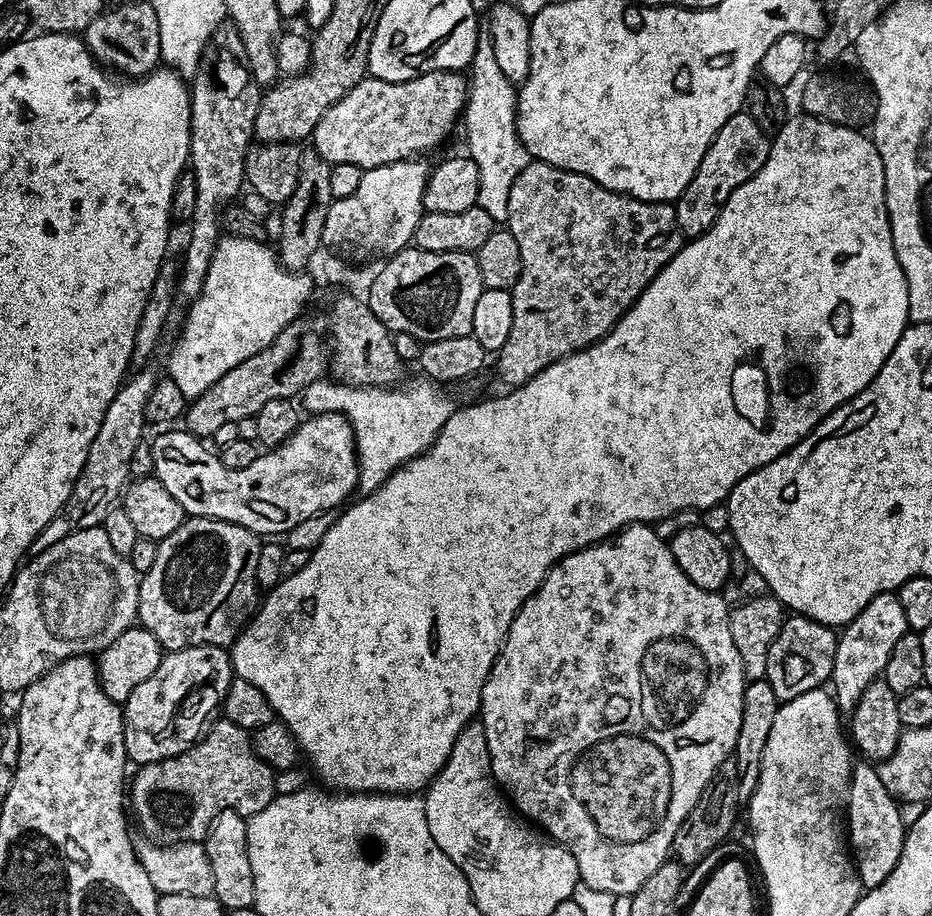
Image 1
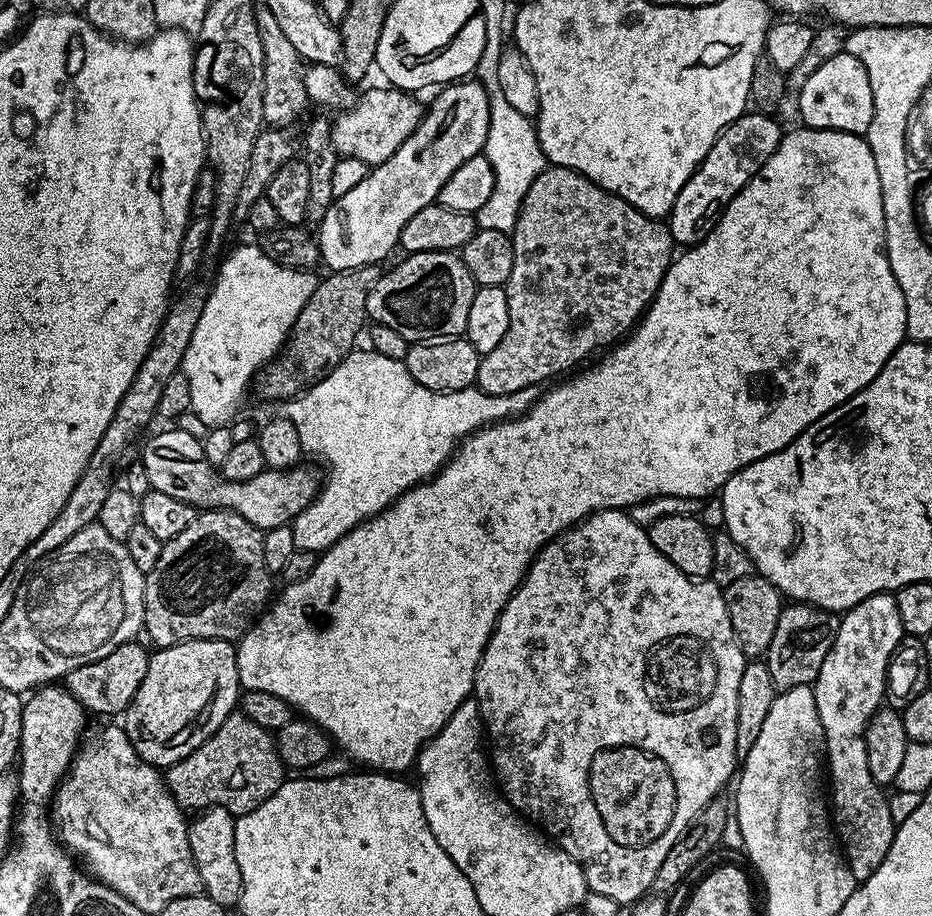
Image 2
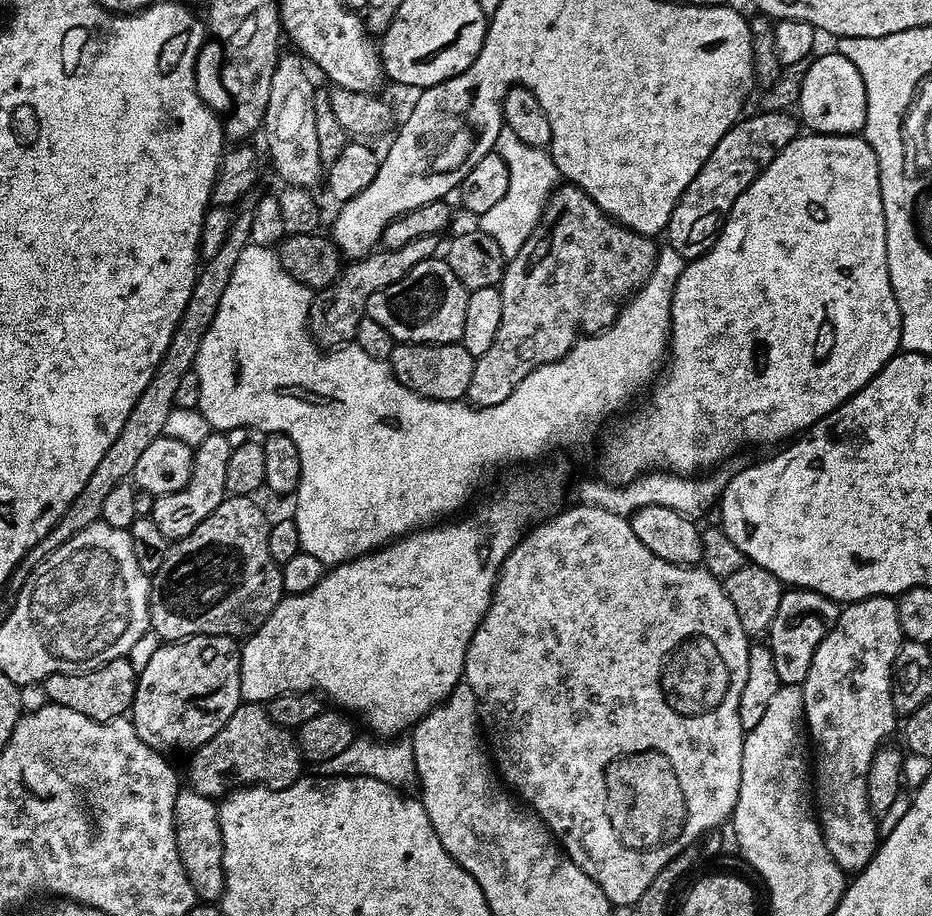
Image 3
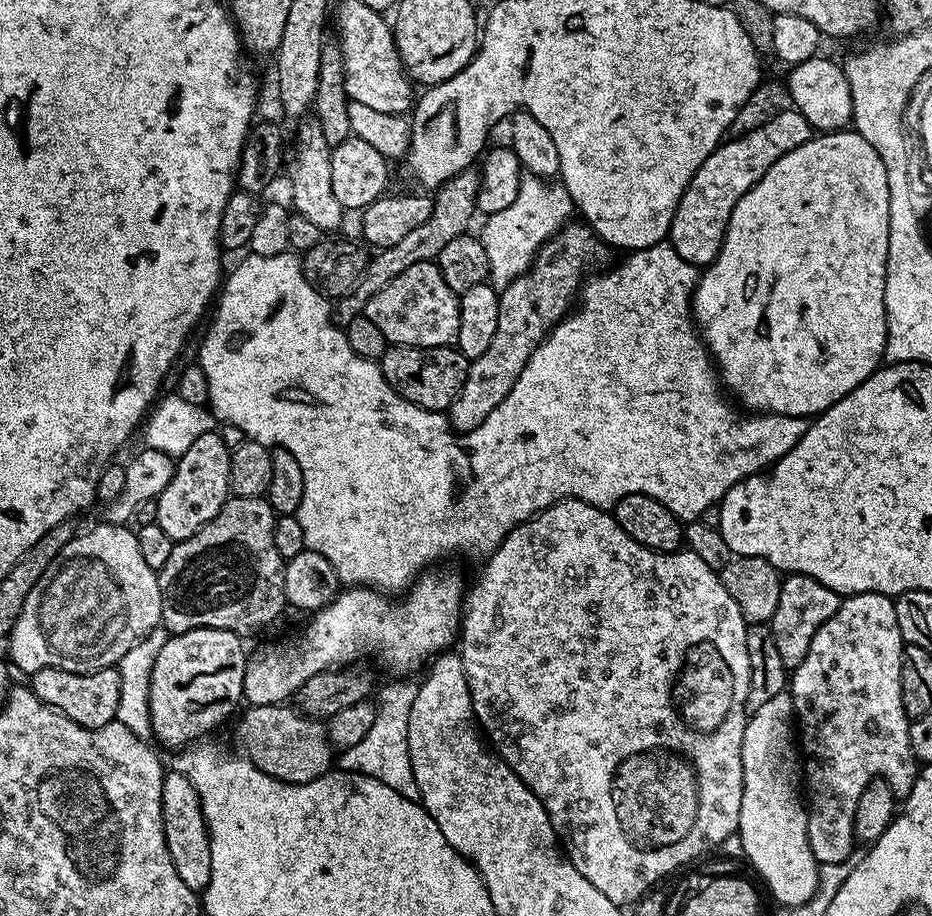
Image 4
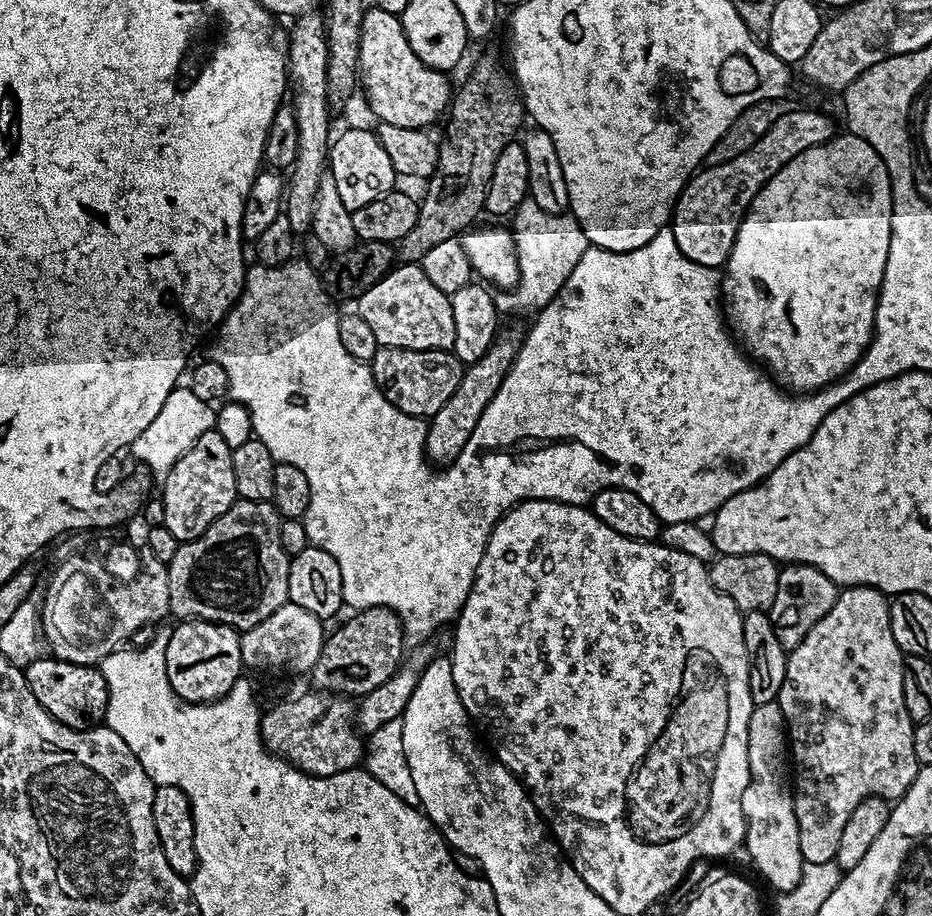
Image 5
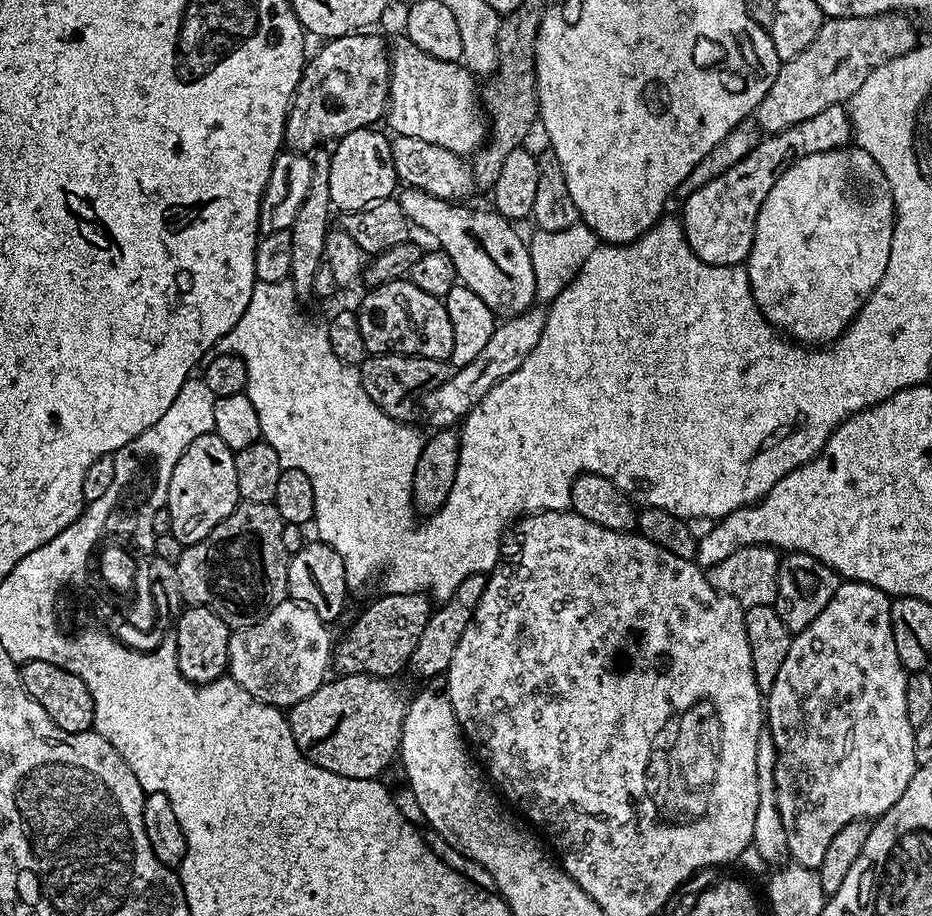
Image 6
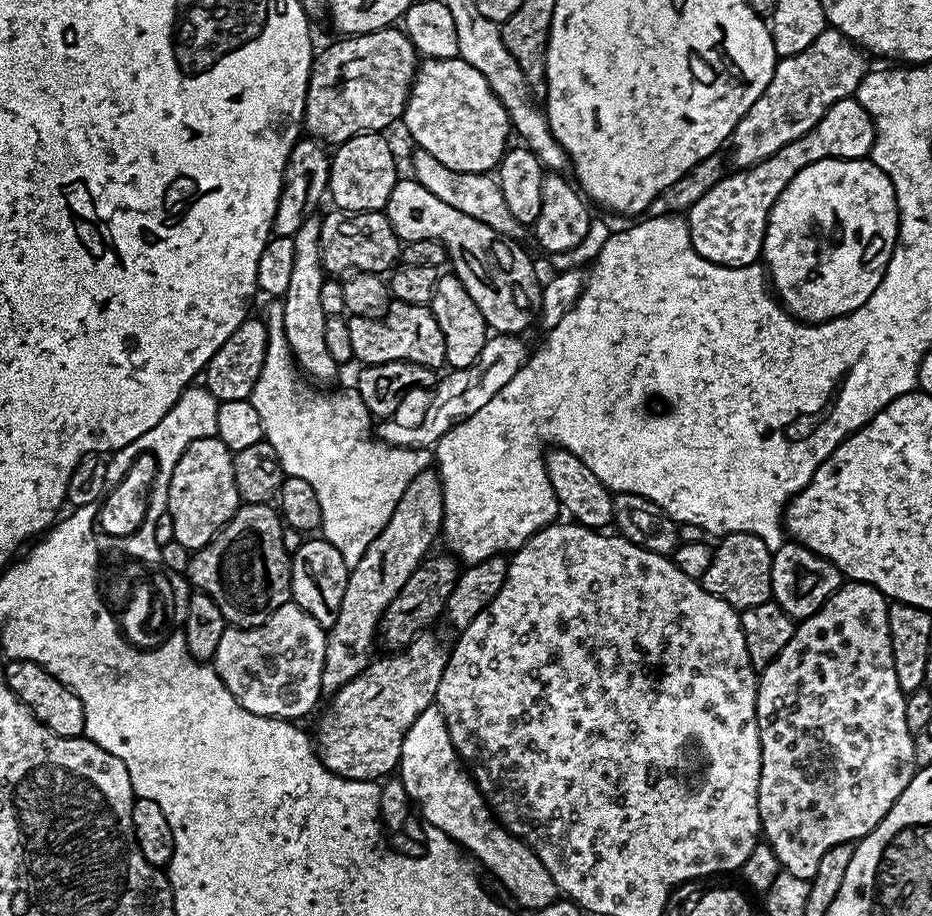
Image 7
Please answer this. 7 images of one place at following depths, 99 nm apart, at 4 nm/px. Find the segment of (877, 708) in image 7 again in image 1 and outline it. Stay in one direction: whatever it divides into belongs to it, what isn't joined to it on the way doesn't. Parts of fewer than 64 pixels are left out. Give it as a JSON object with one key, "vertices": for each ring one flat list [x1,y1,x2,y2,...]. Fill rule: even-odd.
{"vertices":[[891,592,878,594,849,624,843,625,836,642,830,677,830,691,841,713,853,712,866,688,881,679,886,662,890,659,890,650,894,650,898,638,909,630,899,595],[860,762,853,767,846,801,846,843,861,889,877,888,886,882,886,878,897,875,898,858,902,858,906,835,906,820,904,824,900,809,901,805,886,790,871,763]]}

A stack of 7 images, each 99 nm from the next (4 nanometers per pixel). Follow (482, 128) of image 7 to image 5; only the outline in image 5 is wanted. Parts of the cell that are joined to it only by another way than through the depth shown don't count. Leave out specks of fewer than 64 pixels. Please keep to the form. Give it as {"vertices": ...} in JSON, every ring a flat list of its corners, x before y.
{"vertices":[[375,6,369,7,362,18,362,38,360,39,359,83,362,85,362,96,368,99,368,108,377,116,380,124,390,126,406,126,407,128,427,129,440,115,447,113,454,95,453,85,448,85,449,77,437,68,426,66,414,50,410,50,410,42,406,42,404,27,399,15,387,13]]}

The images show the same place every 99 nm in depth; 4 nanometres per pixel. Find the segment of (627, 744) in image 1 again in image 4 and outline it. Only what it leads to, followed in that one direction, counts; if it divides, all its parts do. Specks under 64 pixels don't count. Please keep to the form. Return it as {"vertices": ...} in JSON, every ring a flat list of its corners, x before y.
{"vertices":[[653,750,650,752,639,752,630,758,626,758,616,767,616,775,612,777,612,793,614,794,614,810,618,814,618,822,622,830,631,838,634,844,640,848,661,848,663,844,678,842,694,826,694,818,700,814,700,788,696,785,696,771,685,757,667,750]]}

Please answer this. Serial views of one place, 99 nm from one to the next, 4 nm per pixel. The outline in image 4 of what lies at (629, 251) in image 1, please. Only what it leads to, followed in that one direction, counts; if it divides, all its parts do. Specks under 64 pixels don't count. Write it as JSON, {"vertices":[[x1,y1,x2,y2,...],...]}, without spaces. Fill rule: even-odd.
{"vertices":[[568,222,554,233,539,249,527,272,514,278,501,292,498,302,498,327,490,347,468,366,468,377,456,401,446,410,449,424,457,433,474,430,510,394,514,382,522,374,530,354,549,332,568,315,577,303,588,267,606,251,599,236,587,223],[585,271,585,272,584,272],[573,303,573,304,572,304],[572,304,572,305,571,305]]}

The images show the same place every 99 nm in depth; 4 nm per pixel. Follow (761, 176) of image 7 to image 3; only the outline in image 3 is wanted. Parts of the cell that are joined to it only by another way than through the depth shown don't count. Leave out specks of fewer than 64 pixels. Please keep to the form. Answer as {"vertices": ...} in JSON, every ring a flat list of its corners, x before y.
{"vertices":[[757,111,757,116,745,115,732,125,732,129,720,139,718,146,706,158,702,170,686,186,682,198,674,206,670,214,670,222,666,229,667,247,678,250,685,262,696,260,710,246,714,246,720,227,724,225,728,211,734,202,752,185,754,178,781,152,791,140,798,135,796,120,791,111,765,112]]}

